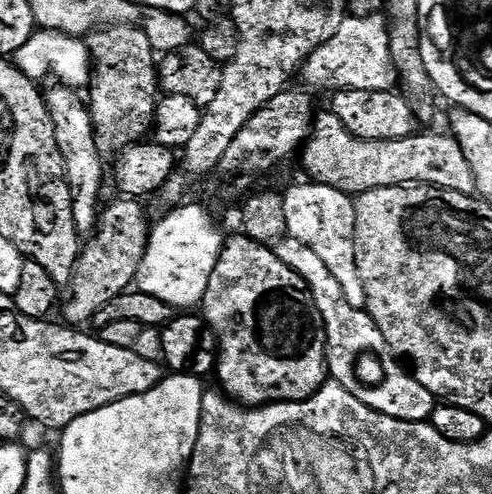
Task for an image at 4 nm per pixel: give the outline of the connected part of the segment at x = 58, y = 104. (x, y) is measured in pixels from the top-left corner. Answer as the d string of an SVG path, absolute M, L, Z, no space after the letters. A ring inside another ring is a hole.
M61 85L45 88L44 98L46 108L52 117L52 130L56 133L56 145L60 145L60 157L64 157L64 169L66 170L66 180L72 193L72 217L76 221L76 229L79 236L89 237L94 234L98 226L98 216L100 206L98 202L102 199L102 163L104 156L98 151L96 137L94 136L94 118L90 116L89 106L84 102L77 90L67 89Z

